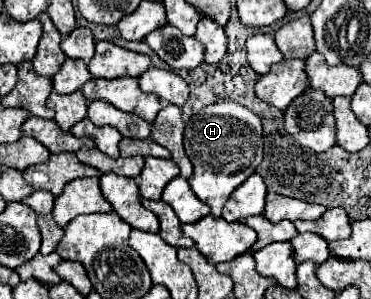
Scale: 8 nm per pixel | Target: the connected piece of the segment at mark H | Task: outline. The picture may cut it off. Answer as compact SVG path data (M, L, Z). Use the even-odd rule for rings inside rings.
M215 102L211 106L205 106L199 114L195 114L187 124L185 124L185 152L195 168L193 178L189 178L191 190L197 194L201 202L205 202L211 208L211 214L215 218L221 216L223 204L229 200L231 192L237 190L261 164L263 160L263 130L261 130L261 120L257 114L247 110L241 104L235 102Z

